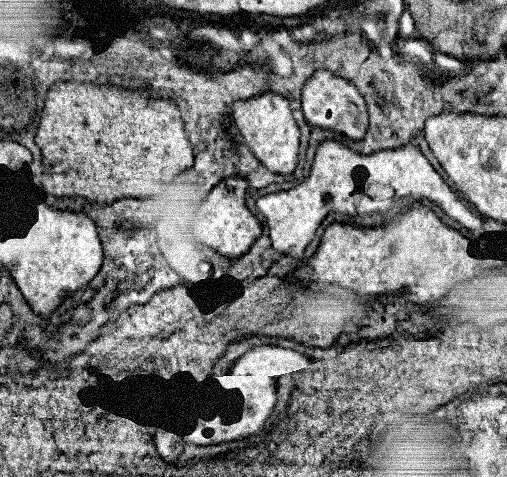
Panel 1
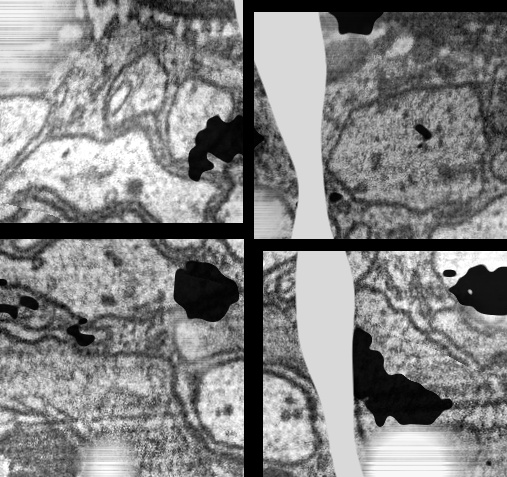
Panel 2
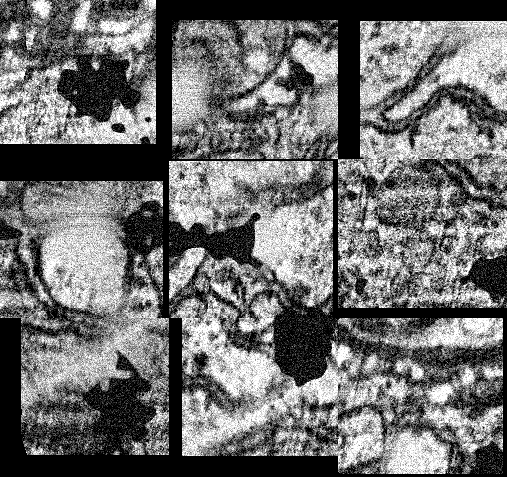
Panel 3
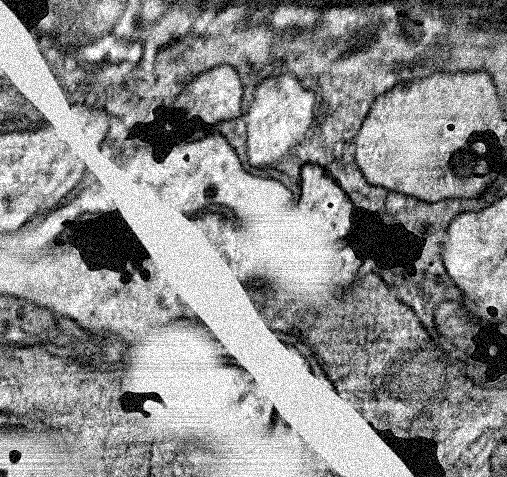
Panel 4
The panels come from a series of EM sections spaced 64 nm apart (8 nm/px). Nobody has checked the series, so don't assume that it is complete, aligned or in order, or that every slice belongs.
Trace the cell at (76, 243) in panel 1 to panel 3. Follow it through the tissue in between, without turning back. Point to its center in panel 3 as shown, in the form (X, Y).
(308, 246)

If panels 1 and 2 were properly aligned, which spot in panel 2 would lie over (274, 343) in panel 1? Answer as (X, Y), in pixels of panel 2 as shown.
(239, 356)

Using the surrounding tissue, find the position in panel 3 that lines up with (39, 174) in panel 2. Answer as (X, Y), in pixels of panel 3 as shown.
(458, 69)

